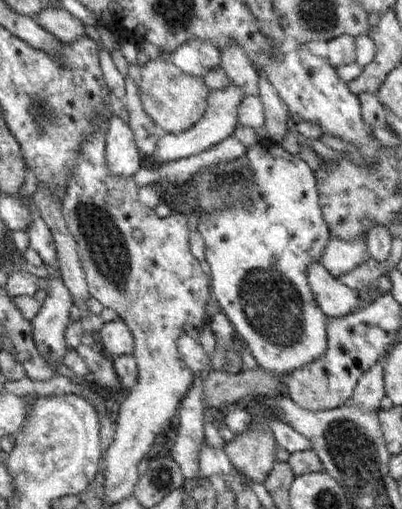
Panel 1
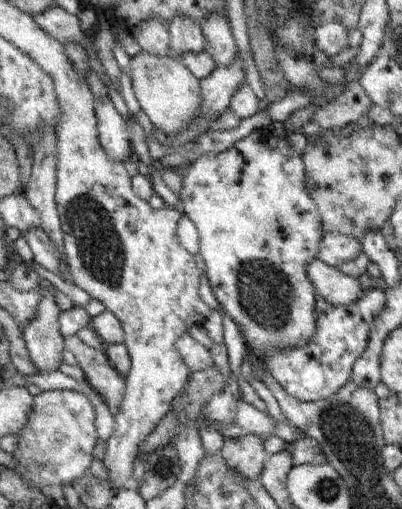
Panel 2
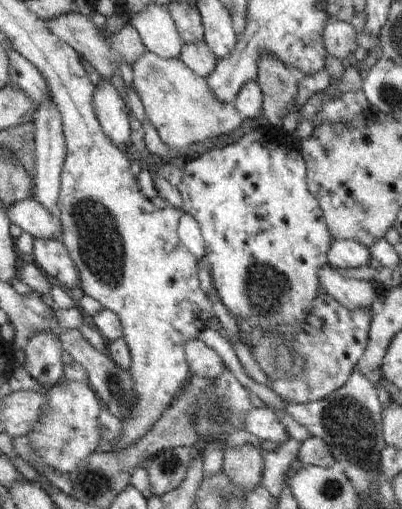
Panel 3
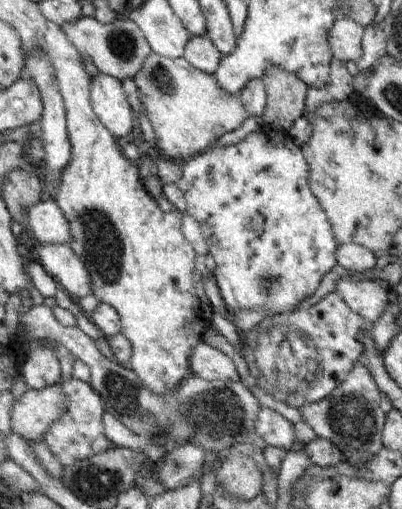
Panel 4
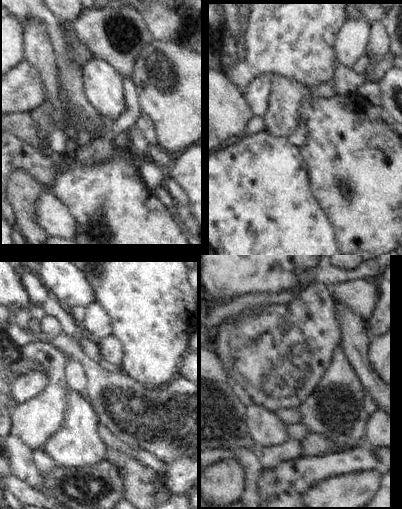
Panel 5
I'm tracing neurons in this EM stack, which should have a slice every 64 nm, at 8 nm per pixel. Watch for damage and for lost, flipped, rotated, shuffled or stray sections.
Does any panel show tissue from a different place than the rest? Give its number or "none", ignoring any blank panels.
none

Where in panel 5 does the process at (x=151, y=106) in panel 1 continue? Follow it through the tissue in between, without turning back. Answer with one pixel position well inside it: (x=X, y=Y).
(x=188, y=95)

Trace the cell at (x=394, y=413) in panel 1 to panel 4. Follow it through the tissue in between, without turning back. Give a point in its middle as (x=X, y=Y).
(x=400, y=435)

